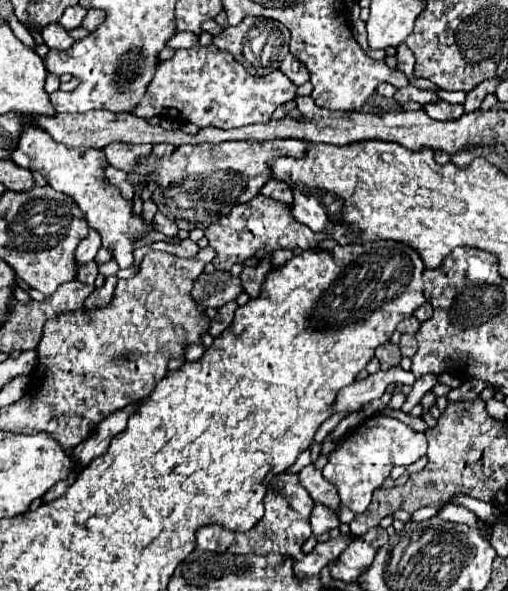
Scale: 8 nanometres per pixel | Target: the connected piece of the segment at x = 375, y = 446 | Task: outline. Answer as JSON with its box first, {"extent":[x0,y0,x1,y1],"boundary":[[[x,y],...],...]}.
{"extent":[322,416,426,514],"boundary":[[[388,416],[366,418],[352,436],[342,440],[330,454],[328,462],[322,468],[324,478],[338,488],[342,504],[348,506],[354,514],[362,514],[370,500],[372,492],[382,486],[394,466],[408,466],[426,454],[426,436],[412,430],[404,422]]]}

